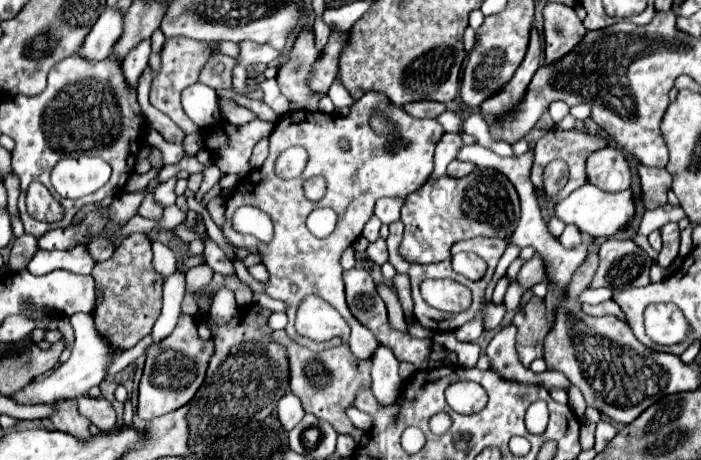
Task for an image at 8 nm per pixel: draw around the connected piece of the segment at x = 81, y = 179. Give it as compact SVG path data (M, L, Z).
M75 154L72 158L64 158L54 166L52 170L52 186L62 198L82 198L92 192L96 192L100 186L104 186L110 178L110 168L104 160L90 156L90 154Z

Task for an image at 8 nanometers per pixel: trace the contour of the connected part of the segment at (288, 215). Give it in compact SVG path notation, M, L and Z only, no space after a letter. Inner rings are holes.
M368 92L364 94L350 110L348 116L332 116L324 112L292 112L286 114L284 120L280 118L276 122L276 128L270 136L270 156L262 164L262 168L250 172L244 180L240 180L238 190L226 200L226 224L224 234L230 240L232 246L248 248L250 252L258 252L264 256L264 266L270 272L270 282L266 284L266 294L272 298L278 298L288 304L288 336L310 348L310 350L326 350L332 346L340 346L342 338L332 338L328 342L312 342L308 338L302 338L294 330L296 310L300 302L316 294L322 300L326 300L330 306L334 306L340 316L350 326L350 350L358 358L372 358L374 350L378 348L378 340L370 330L366 330L348 310L346 296L344 296L344 280L342 280L342 266L340 266L340 254L344 248L352 246L352 242L360 236L364 224L370 220L374 212L374 204L378 198L384 196L408 196L416 188L422 186L424 178L432 172L432 160L434 160L434 148L438 140L442 138L444 128L434 118L414 118L410 116L402 106L396 106L388 100L388 96L380 92ZM378 108L386 112L394 124L396 132L392 136L372 136L372 128L368 124L370 112ZM340 140L350 142L350 150L344 150L340 146ZM290 146L304 146L308 152L308 164L300 178L284 180L274 172L276 158ZM312 176L322 176L326 180L326 194L322 200L312 202L304 196L304 180ZM240 206L256 206L262 212L266 212L274 224L274 238L270 244L260 244L250 234L240 234L232 228L232 216ZM320 206L332 206L338 213L336 228L328 238L314 238L310 230L306 228L306 216ZM296 284L298 292L294 294L290 286Z

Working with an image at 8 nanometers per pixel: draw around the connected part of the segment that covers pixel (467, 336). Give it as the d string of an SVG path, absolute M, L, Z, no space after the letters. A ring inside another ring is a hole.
M479 310L476 320L472 320L472 322L468 322L468 324L460 326L454 334L456 334L456 338L458 338L460 342L468 342L468 340L474 342L482 332L484 332L483 311Z

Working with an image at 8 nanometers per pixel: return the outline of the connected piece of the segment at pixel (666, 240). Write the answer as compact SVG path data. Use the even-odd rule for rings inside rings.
M670 222L670 224L662 226L660 232L662 232L662 250L658 255L657 262L664 268L668 268L672 264L672 260L678 256L680 228L676 222Z

